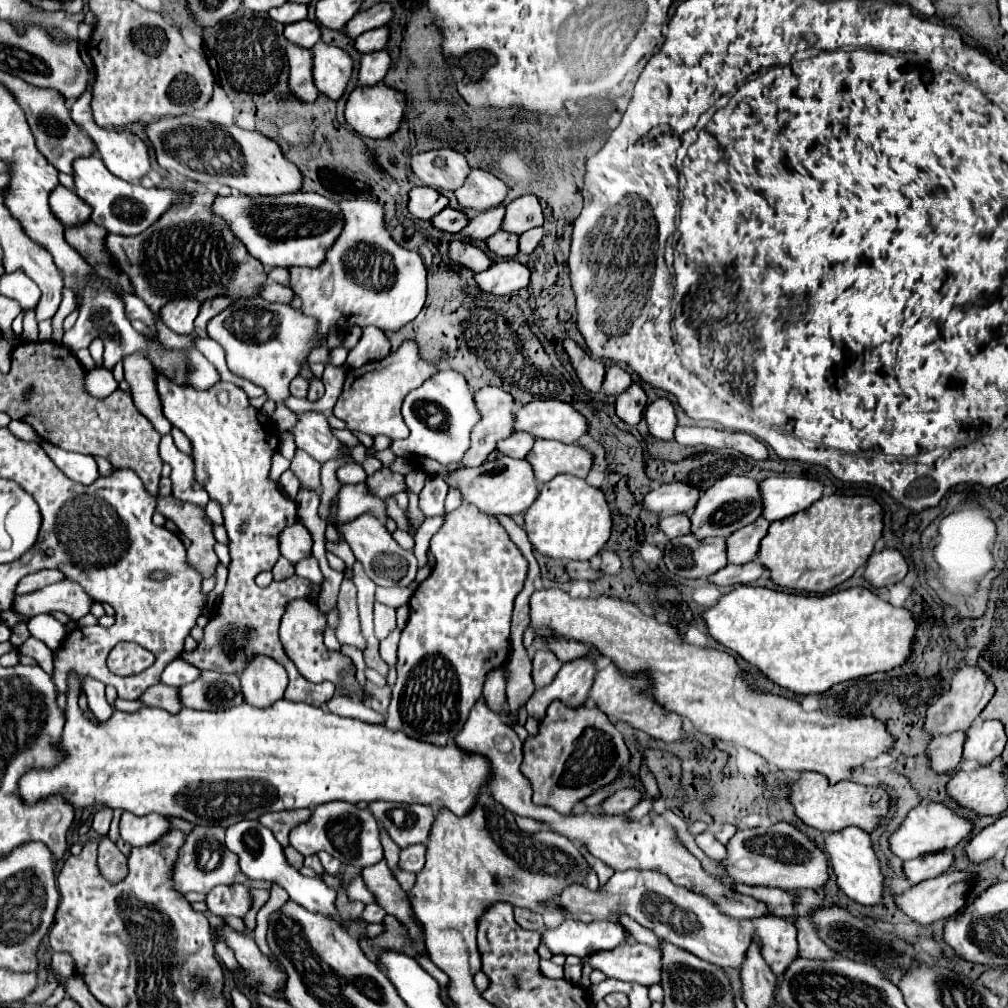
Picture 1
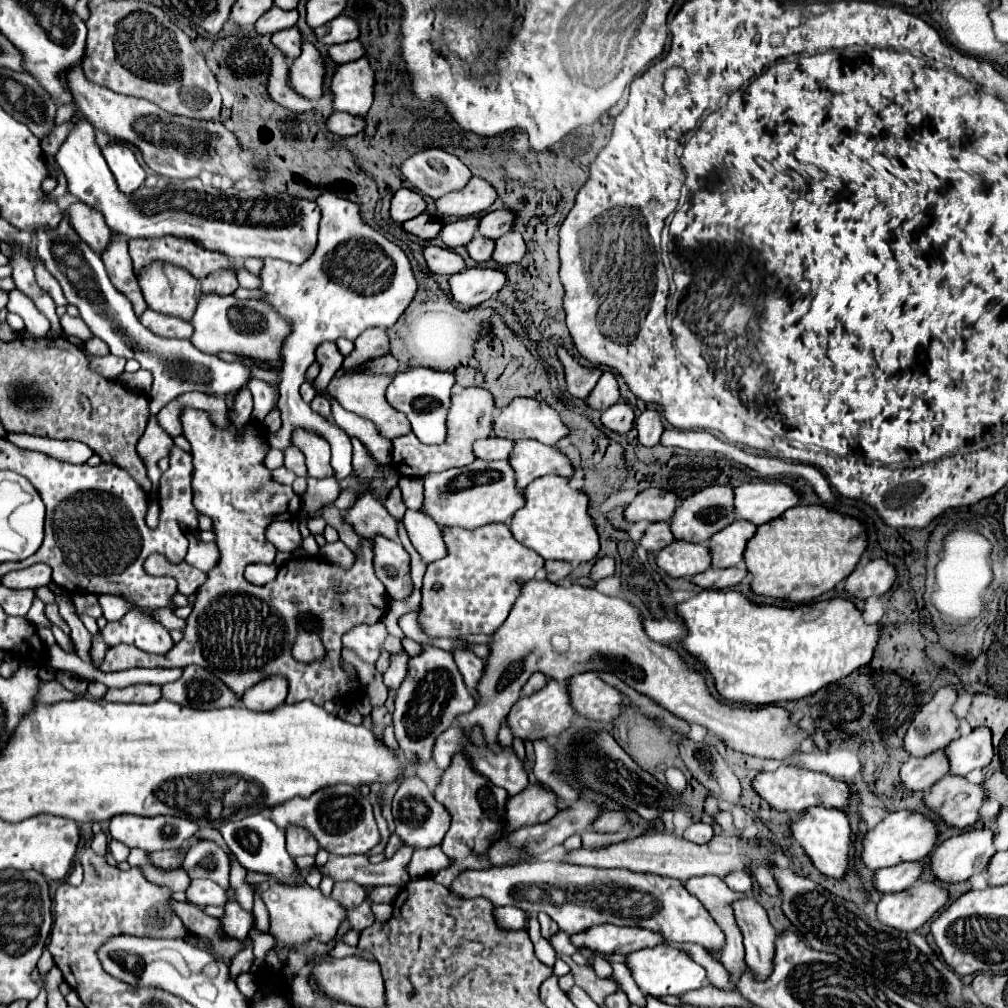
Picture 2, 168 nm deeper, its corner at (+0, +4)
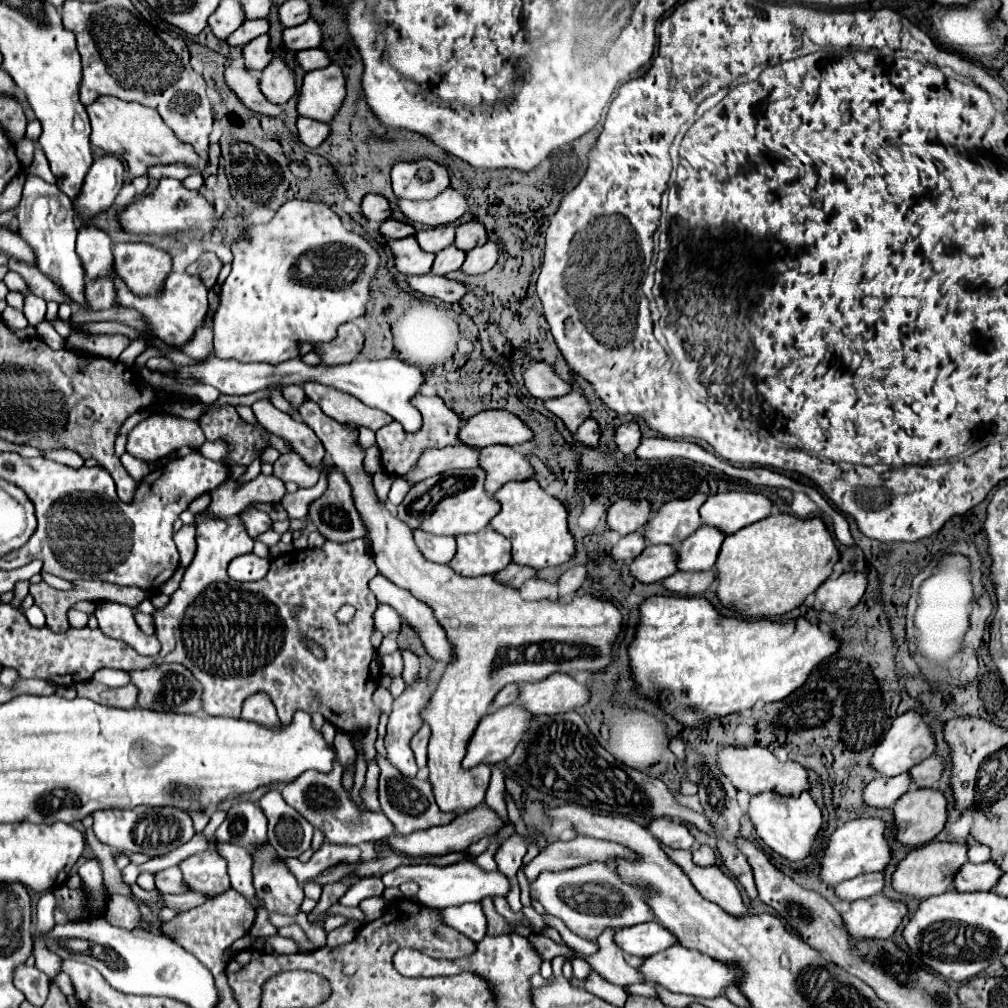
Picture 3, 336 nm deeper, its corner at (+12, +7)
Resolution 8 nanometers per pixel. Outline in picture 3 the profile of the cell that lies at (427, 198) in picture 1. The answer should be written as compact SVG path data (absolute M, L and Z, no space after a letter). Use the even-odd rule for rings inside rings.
M366 195L360 203L360 209L368 221L382 223L390 217L390 205L382 195Z

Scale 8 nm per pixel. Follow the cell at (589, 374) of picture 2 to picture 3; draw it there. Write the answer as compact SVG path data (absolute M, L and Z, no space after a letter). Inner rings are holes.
M538 361L534 363L526 373L524 373L524 387L528 391L530 397L534 399L552 399L552 397L560 397L566 395L572 385L562 381L552 367L548 367L546 363Z

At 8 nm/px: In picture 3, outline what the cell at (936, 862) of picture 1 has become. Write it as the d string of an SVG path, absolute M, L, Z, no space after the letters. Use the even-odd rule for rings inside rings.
M878 871L872 875L860 875L856 879L848 879L844 883L838 883L834 887L834 893L838 899L852 903L856 899L868 899L868 897L880 893L882 887L884 887L884 875Z

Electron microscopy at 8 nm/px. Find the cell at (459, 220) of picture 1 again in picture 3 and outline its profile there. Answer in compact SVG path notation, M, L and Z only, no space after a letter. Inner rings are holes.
M386 219L380 225L380 235L386 239L402 239L406 235L414 235L414 227L400 223L400 221L394 221L394 219Z

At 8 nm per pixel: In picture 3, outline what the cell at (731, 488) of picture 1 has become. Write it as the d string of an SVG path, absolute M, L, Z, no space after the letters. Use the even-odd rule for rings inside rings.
M696 493L688 499L674 499L664 503L658 513L644 525L642 535L650 545L672 545L678 547L688 535L700 527L700 505L706 495Z

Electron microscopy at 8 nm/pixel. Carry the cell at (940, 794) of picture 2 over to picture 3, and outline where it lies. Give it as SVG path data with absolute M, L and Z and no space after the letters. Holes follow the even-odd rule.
M910 789L894 807L894 837L908 847L932 841L946 823L946 799L936 789Z

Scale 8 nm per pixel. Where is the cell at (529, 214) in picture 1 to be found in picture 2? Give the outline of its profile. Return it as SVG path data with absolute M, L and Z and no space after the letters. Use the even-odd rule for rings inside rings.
M502 208L502 210L494 210L494 212L488 212L484 214L482 222L480 222L480 234L486 236L486 238L500 238L504 234L508 234L512 230L512 222L518 214L508 210L508 208Z

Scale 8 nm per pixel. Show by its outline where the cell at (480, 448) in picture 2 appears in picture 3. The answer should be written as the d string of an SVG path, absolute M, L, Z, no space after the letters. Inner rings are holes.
M462 443L448 445L444 449L428 449L424 451L424 455L420 455L416 469L412 469L412 473L406 473L404 479L408 479L408 483L412 485L436 473L478 467L478 455L480 455L480 449L464 447Z

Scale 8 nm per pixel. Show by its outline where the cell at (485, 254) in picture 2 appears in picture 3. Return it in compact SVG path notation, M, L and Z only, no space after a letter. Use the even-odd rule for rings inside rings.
M450 245L436 255L430 273L432 275L448 275L450 271L458 271L458 267L464 263L464 257L466 257L464 251L460 251L460 249L456 251L456 247Z

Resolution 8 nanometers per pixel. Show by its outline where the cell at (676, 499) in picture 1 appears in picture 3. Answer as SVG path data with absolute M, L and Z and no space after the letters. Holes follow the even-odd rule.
M618 499L608 507L606 523L612 531L624 537L628 533L640 531L648 519L650 519L650 505L646 501Z

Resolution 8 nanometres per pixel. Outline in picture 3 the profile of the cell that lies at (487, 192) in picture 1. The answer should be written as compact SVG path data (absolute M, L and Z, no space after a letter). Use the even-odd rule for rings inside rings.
M448 187L444 193L430 201L398 201L398 209L412 223L440 227L454 223L454 219L460 219L466 213L468 205L466 197L460 191Z

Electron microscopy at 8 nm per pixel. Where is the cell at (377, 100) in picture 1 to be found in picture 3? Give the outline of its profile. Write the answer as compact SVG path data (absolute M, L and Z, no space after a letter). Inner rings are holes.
M298 117L296 119L296 129L298 129L300 143L304 143L310 149L318 147L330 133L326 123L320 123L320 121L314 121L314 119L306 119L306 117Z

